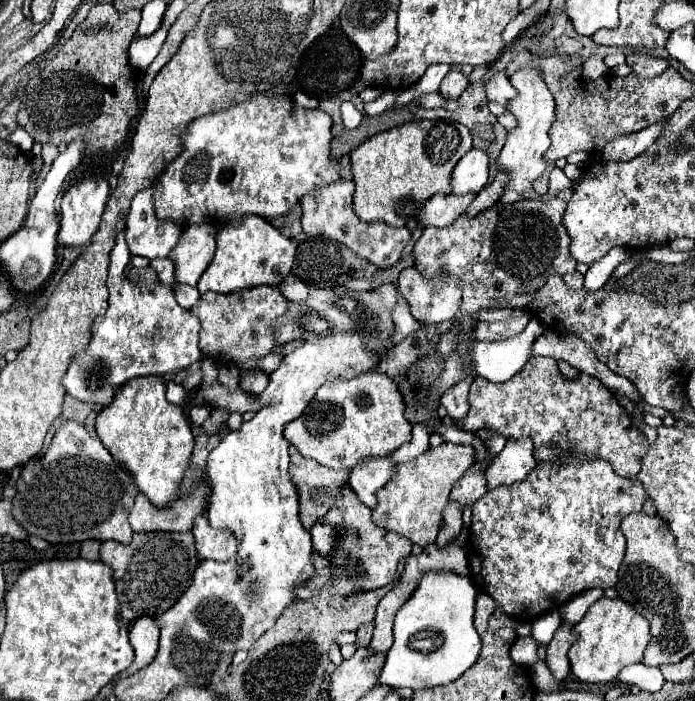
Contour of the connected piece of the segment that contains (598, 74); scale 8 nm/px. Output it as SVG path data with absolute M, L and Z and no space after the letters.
M591 56L591 58L585 60L582 72L584 80L597 80L597 78L604 78L608 74L609 68L605 66L601 56Z

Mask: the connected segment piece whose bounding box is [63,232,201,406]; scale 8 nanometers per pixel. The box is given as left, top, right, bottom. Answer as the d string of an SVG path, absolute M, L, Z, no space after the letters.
M125 232L117 234L117 242L111 250L109 264L109 308L105 316L99 316L93 324L91 342L85 352L79 352L65 378L63 386L67 394L77 400L85 400L91 404L105 406L111 402L113 394L121 384L135 376L163 376L167 372L185 370L189 364L201 358L197 334L199 322L183 310L175 296L173 288L167 284L157 284L155 290L147 290L139 284L133 284L125 278L125 266L131 254L125 244Z

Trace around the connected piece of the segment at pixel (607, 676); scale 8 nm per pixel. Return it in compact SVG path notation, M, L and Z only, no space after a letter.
M603 596L591 604L583 620L573 626L573 634L577 636L569 650L573 676L587 684L609 684L617 680L621 668L643 660L643 650L649 642L649 622L627 602L621 602L621 598L611 600Z

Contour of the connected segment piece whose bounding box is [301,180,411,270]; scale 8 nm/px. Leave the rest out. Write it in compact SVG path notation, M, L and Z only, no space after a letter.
M339 180L333 182L321 190L315 190L313 196L305 196L301 206L303 206L303 232L307 236L327 236L331 240L337 240L351 248L357 256L369 260L377 268L391 268L393 264L399 262L403 248L411 240L407 228L391 228L385 222L375 222L375 224L365 224L357 218L353 212L353 190L355 184L349 180Z

